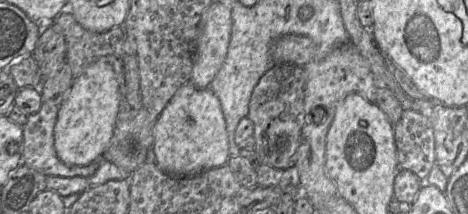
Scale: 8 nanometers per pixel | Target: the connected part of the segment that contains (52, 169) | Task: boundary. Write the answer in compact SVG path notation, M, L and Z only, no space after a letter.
M44 101L40 110L28 116L23 126L23 153L20 165L26 165L46 176L91 177L98 169L99 162L77 166L63 162L54 145L54 128L59 106Z

